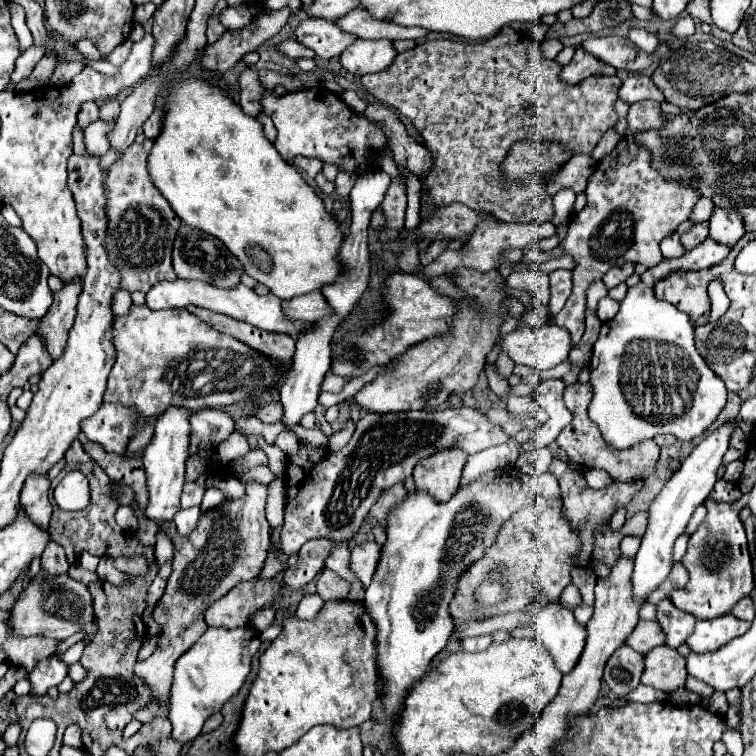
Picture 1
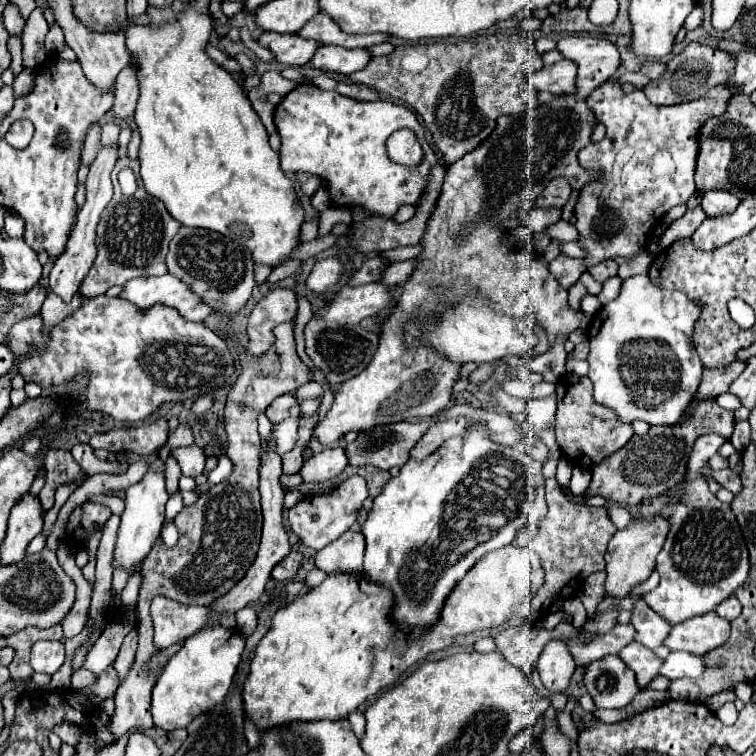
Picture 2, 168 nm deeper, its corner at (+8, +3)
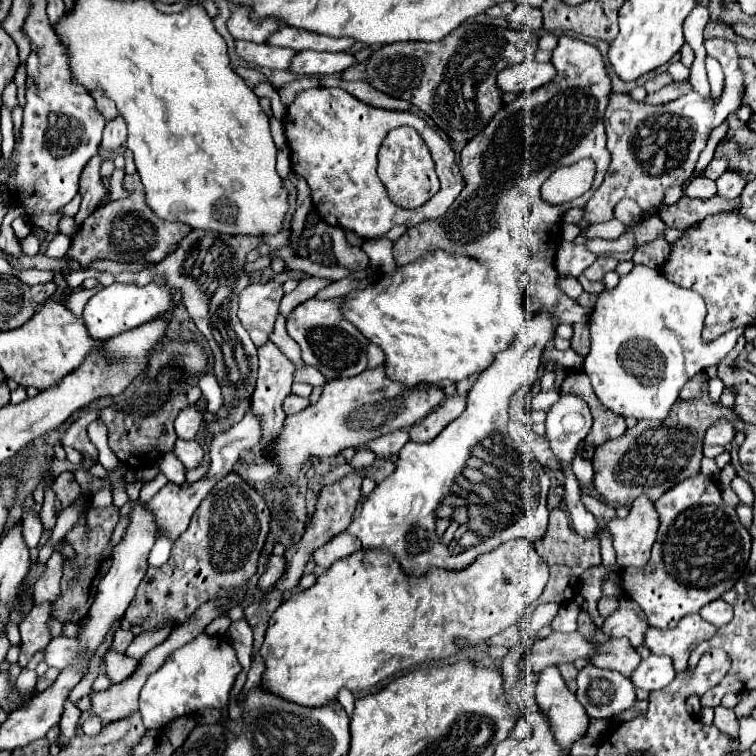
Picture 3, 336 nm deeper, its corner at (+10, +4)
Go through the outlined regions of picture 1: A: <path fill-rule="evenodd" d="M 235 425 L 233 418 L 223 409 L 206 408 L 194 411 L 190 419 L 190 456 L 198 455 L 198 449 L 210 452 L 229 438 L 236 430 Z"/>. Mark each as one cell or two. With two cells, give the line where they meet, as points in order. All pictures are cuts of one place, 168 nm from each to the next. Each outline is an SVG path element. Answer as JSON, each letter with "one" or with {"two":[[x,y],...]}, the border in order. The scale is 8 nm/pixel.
{"A":"one"}

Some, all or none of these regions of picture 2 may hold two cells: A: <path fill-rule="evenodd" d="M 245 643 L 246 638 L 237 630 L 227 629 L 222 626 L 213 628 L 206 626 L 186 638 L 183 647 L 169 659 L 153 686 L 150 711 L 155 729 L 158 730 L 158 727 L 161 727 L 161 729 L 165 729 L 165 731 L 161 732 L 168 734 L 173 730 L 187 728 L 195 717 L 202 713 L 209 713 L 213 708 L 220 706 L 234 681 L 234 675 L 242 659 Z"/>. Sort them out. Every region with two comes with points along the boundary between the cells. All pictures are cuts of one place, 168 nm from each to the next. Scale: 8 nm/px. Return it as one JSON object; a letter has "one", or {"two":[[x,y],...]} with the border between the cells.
{"A":"one"}

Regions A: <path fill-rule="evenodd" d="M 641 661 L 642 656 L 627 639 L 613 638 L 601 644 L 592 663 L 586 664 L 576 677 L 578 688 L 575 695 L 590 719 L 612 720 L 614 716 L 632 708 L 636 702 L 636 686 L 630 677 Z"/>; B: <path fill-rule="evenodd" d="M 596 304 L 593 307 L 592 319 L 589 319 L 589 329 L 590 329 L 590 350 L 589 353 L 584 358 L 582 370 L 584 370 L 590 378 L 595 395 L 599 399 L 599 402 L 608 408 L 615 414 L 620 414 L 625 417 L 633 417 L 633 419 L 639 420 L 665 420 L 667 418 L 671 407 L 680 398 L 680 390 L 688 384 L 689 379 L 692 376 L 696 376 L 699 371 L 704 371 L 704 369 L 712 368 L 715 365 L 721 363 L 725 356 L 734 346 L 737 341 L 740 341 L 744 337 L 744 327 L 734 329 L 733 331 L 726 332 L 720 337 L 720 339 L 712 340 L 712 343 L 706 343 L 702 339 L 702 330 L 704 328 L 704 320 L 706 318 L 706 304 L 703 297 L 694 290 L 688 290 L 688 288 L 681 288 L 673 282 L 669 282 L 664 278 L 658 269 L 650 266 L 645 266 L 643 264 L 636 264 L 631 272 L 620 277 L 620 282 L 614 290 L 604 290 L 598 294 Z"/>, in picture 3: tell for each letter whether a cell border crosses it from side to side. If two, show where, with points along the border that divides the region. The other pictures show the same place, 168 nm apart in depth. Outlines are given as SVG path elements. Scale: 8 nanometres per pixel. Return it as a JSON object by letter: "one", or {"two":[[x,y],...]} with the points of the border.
{"A":{"two":[[592,662],[594,665],[602,668],[620,671],[629,678]]},"B":"one"}

